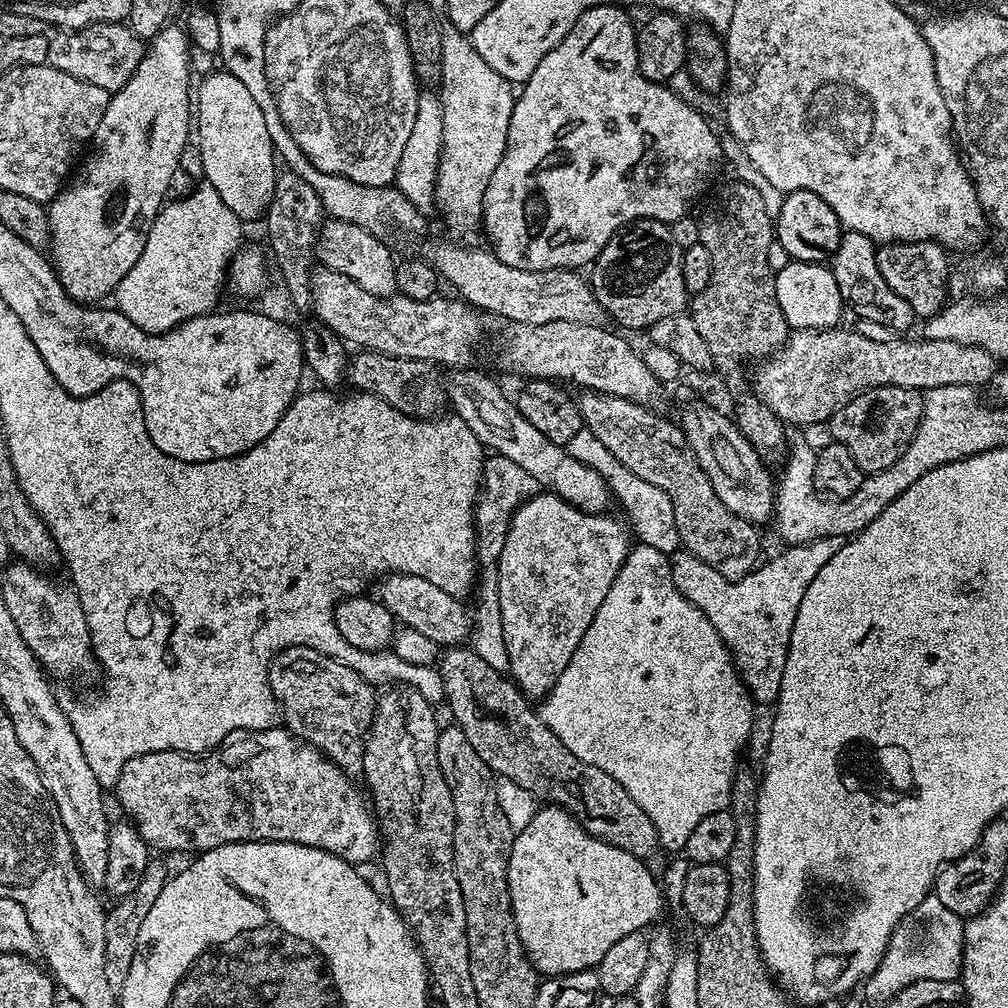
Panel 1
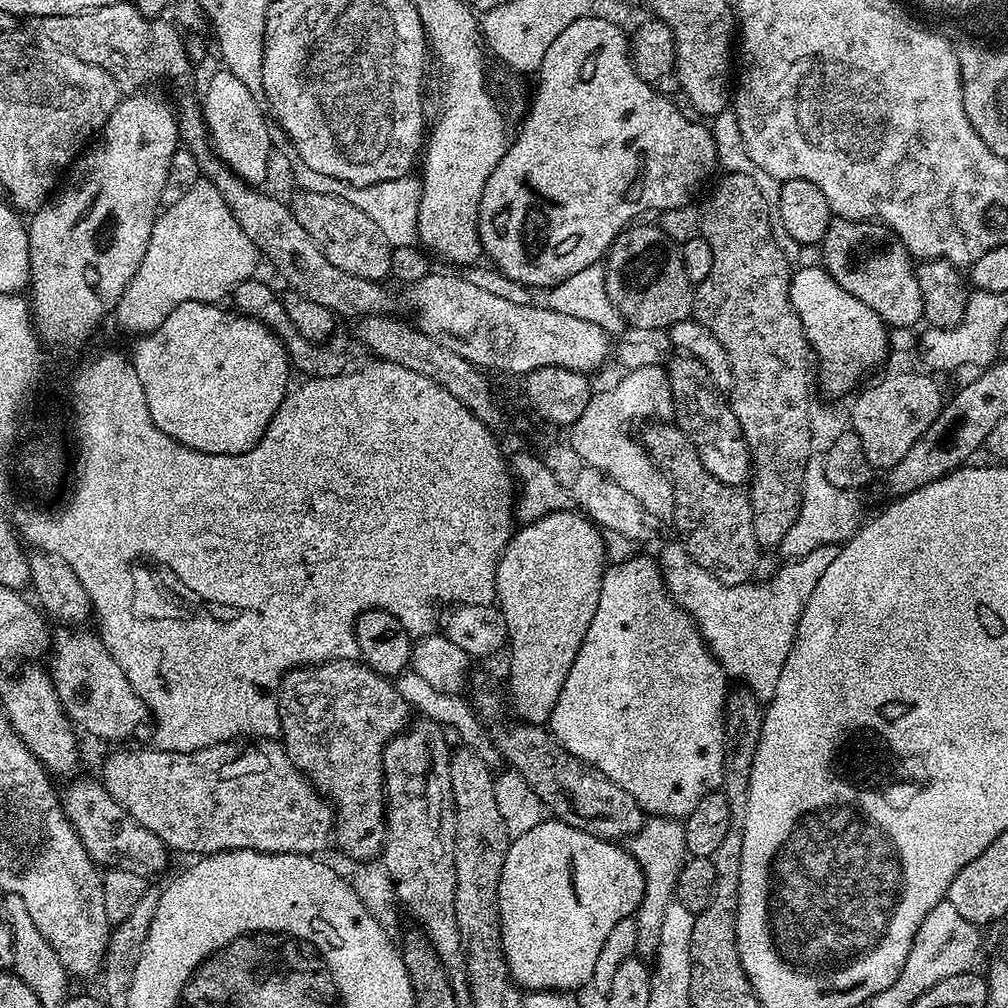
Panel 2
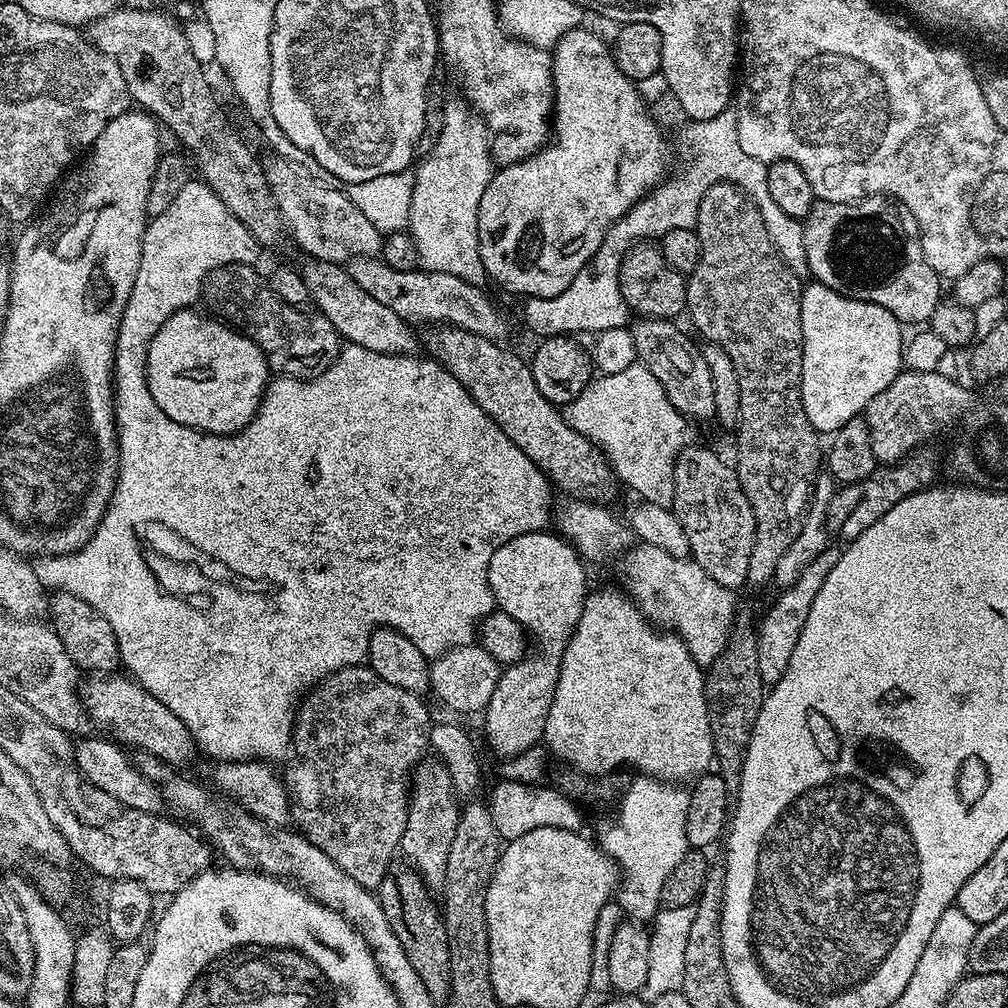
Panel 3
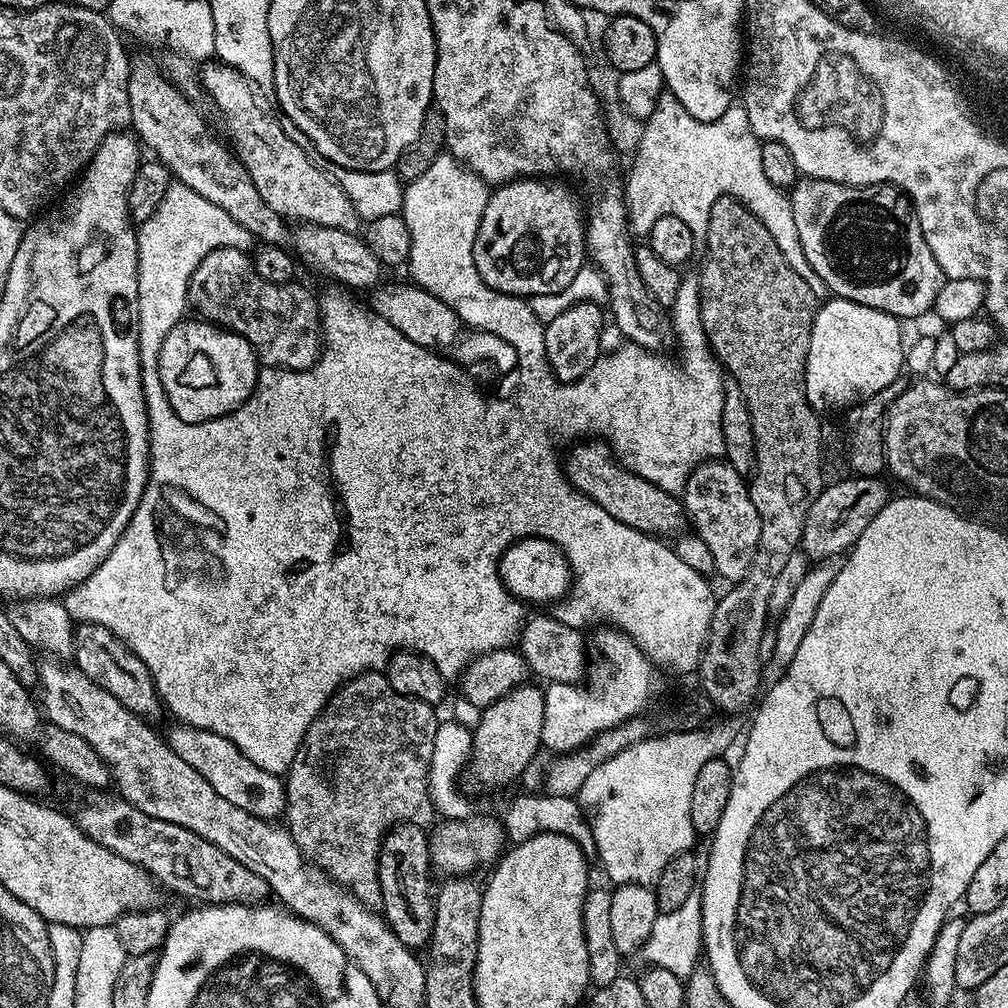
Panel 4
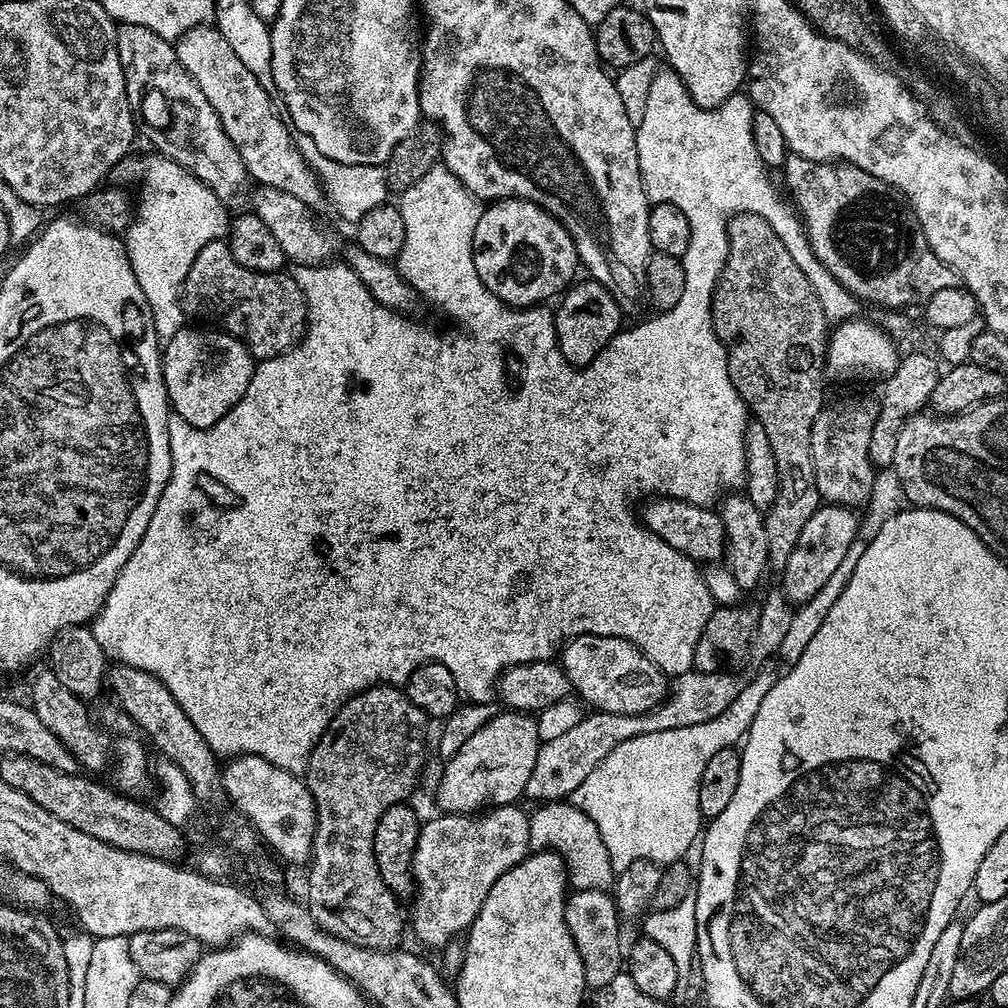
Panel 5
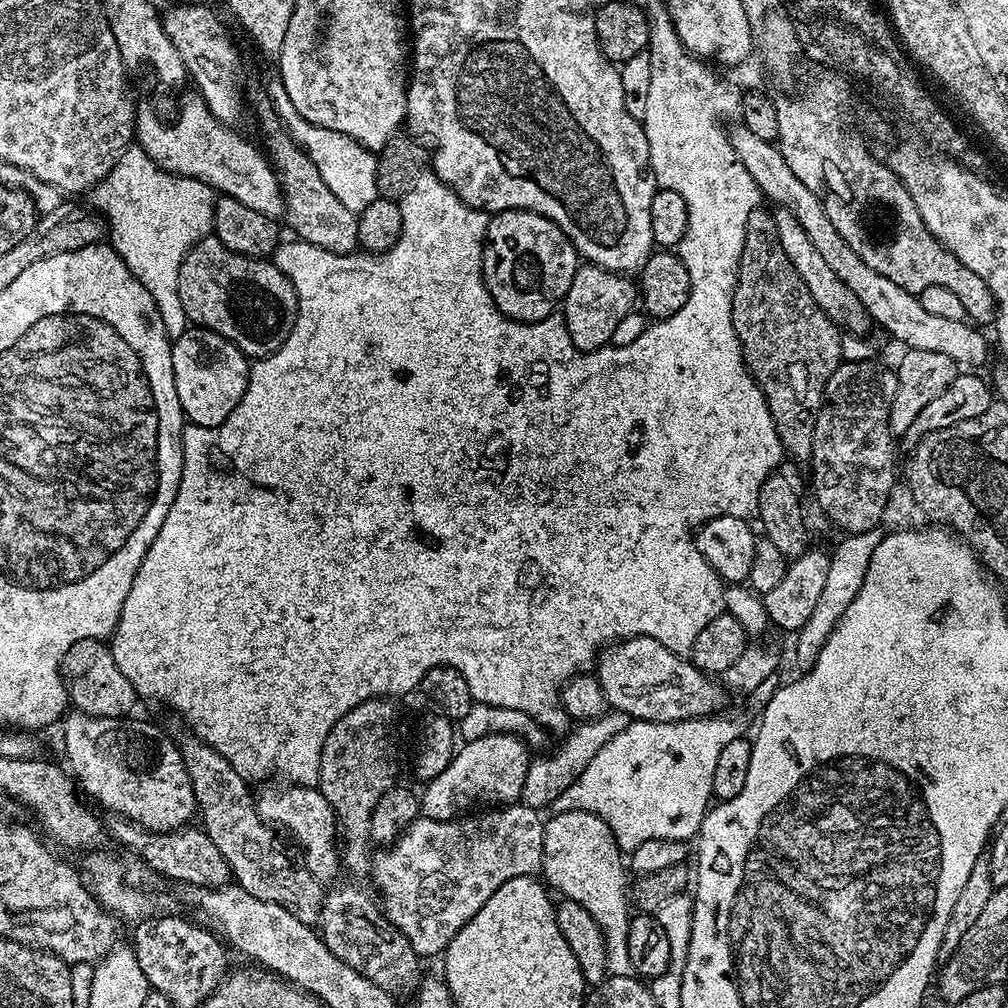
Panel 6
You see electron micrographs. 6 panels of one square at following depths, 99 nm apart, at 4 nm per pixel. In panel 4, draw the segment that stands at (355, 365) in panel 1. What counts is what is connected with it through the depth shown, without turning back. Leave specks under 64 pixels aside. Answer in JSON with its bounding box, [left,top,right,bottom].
[188,248,324,372]

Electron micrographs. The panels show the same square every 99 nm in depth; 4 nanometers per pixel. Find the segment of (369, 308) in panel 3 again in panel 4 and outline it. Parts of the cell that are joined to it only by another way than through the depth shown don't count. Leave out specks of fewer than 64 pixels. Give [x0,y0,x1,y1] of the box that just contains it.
[128,59,290,246]

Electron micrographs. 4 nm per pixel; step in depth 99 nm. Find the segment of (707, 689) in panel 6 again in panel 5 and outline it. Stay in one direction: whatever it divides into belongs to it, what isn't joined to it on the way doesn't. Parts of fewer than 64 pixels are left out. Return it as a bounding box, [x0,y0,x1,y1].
[562,636,670,715]

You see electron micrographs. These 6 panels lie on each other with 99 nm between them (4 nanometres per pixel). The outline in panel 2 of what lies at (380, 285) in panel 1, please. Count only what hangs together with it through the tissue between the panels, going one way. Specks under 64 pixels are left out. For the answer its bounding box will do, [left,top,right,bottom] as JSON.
[290,190,390,281]

